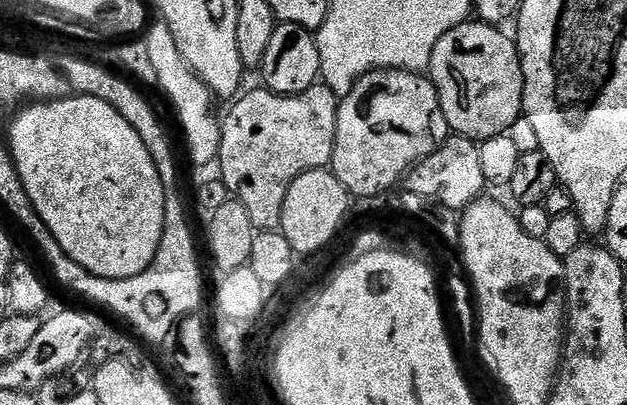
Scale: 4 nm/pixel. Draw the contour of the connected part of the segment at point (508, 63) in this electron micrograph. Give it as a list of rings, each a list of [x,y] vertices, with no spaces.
[[[470,20],[451,28],[439,44],[435,44],[435,52],[431,56],[431,64],[427,71],[439,96],[439,104],[443,108],[443,116],[447,120],[450,131],[454,135],[474,140],[508,135],[511,124],[523,116],[523,68],[521,54],[512,37],[504,34],[504,29],[480,20]]]

